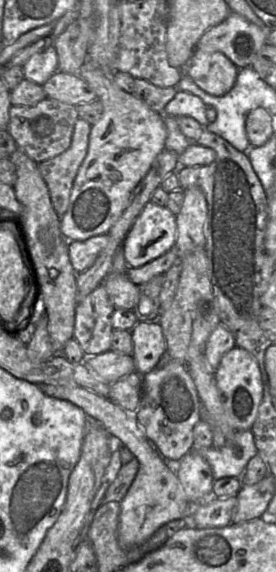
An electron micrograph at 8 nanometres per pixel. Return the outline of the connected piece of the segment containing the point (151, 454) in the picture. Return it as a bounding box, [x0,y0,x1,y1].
[39,384,191,548]

